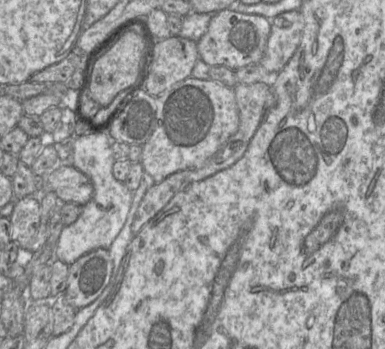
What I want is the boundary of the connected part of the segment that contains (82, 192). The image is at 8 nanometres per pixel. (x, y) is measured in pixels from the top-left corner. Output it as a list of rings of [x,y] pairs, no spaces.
[[[61,162],[41,178],[43,192],[52,191],[65,203],[83,206],[91,200],[94,193],[89,177],[71,164]]]

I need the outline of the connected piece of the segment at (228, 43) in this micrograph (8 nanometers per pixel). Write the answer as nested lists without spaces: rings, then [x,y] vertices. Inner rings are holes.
[[[230,9],[212,15],[207,32],[197,41],[199,58],[209,66],[227,66],[233,70],[258,63],[264,56],[271,31],[271,20],[257,14]]]

